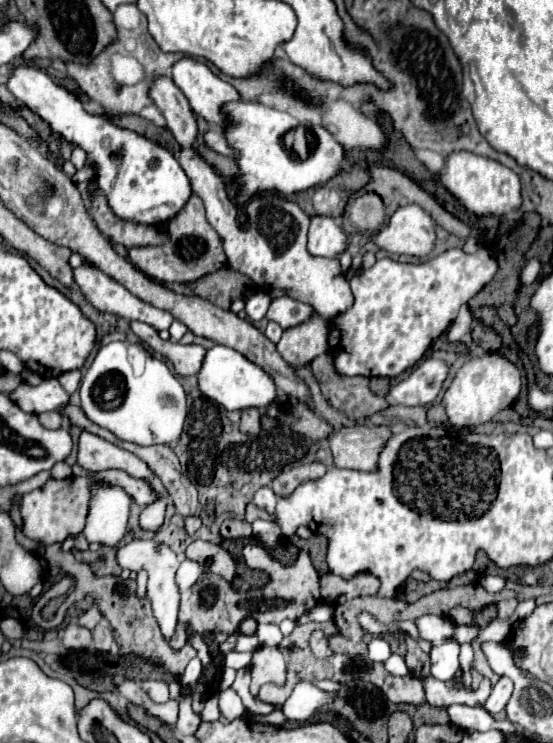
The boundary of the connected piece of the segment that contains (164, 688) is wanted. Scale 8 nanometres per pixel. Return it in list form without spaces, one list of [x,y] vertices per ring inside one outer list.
[[[144,680],[142,688],[148,692],[148,696],[154,702],[168,702],[168,684],[162,680]]]

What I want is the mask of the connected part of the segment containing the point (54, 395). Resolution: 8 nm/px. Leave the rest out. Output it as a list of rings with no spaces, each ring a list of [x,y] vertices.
[[[56,378],[42,380],[42,384],[38,384],[38,386],[30,386],[24,382],[10,394],[10,398],[24,412],[30,412],[30,414],[62,410],[70,400],[68,392],[60,386],[60,382]]]

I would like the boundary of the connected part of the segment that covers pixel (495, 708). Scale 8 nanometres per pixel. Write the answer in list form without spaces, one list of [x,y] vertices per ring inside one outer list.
[[[500,678],[500,680],[496,682],[496,686],[492,688],[492,694],[490,694],[490,698],[486,700],[484,708],[486,708],[490,714],[496,714],[496,712],[500,712],[500,710],[506,708],[510,696],[512,696],[512,680],[510,680],[510,678]]]

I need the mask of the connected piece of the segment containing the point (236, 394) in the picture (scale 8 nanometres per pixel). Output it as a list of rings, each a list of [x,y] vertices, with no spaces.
[[[212,346],[206,356],[198,378],[198,390],[208,396],[210,400],[218,402],[226,410],[244,410],[244,408],[260,408],[268,406],[276,398],[276,384],[274,380],[256,364],[246,360],[240,352],[228,348],[228,346]]]

